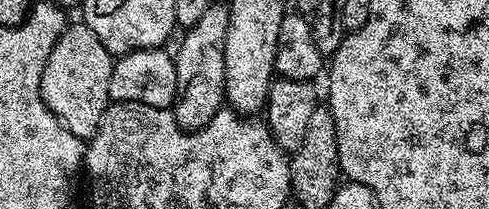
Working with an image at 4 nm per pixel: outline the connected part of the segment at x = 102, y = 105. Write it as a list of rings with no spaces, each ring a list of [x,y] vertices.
[[[69,24],[64,34],[58,39],[58,43],[54,43],[54,51],[50,53],[50,59],[46,61],[46,71],[42,71],[42,87],[40,88],[42,99],[48,110],[60,120],[62,127],[66,127],[66,131],[70,131],[78,138],[91,138],[96,128],[100,126],[104,111],[110,104],[108,92],[113,64],[112,53],[106,51],[106,47],[102,47],[102,39],[98,39],[98,35],[94,35],[94,31],[90,31],[90,27],[86,24]]]

